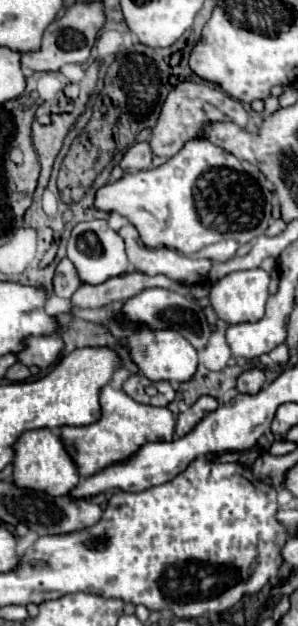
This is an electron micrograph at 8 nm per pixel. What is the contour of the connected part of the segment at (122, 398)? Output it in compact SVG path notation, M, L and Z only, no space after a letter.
M106 384L100 392L100 406L102 416L94 424L78 428L60 428L60 438L72 462L76 464L80 478L88 478L114 462L126 460L146 442L164 442L174 438L174 416L168 408L140 404L132 400L126 392L114 390L110 384Z

